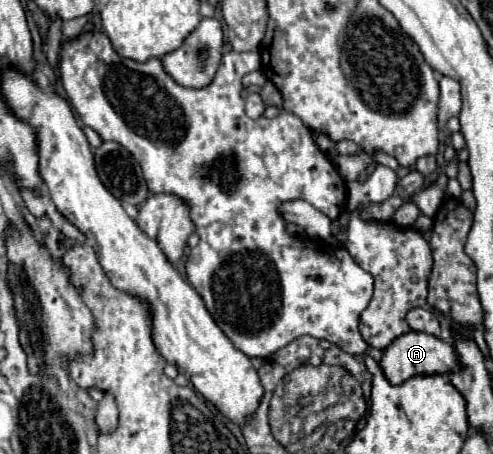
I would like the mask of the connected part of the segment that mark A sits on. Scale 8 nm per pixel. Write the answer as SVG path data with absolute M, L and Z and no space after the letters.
M409 331L401 337L397 337L397 341L393 341L381 357L381 369L387 377L387 381L391 385L399 385L415 375L443 375L443 373L455 373L459 371L459 357L457 351L451 343L445 343L439 337L427 335L427 333L417 333L417 331Z

